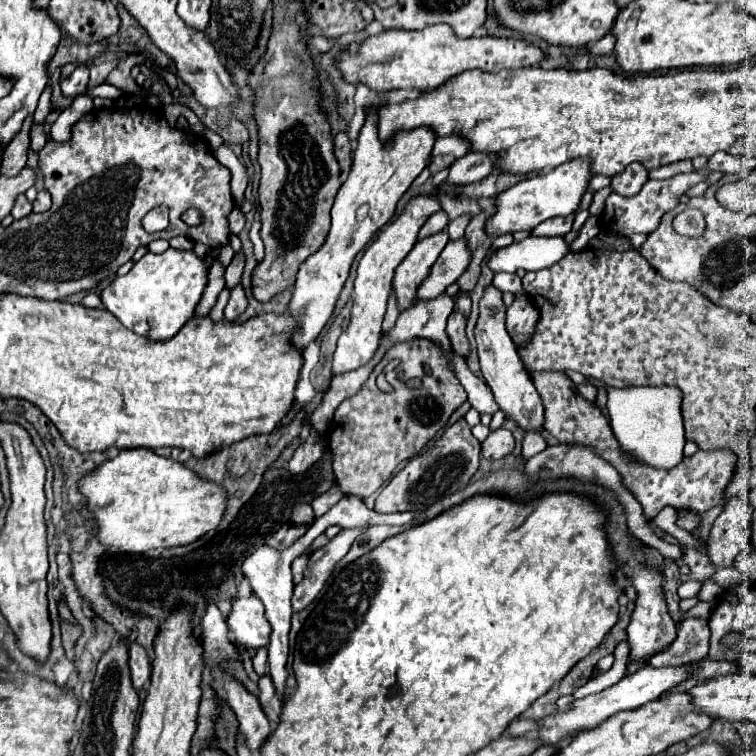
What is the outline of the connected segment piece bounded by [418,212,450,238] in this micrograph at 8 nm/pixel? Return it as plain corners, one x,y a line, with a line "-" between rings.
436,212
436,214
432,214
432,218
422,226
422,230
420,230
420,238
426,238
426,236
432,236
432,234
436,234
436,232
442,232
446,226
448,226
448,218
446,218
446,214
442,214
442,212

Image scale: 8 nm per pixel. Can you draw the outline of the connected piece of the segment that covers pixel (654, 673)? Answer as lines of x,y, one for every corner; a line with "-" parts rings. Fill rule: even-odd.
690,662
690,664
682,664
682,666
664,666
664,668
654,668
654,666
646,664
640,670
636,670
634,674
622,678
618,684
614,684
614,686
598,692
598,694
586,696
582,700
574,700
574,704
568,712
558,712
556,716
546,716
544,720
540,720
542,728
536,732
536,736
544,742
544,746
558,744
564,736
576,734
578,730
594,728
594,726
602,724
604,720
608,720
610,716
614,716
616,712
620,712
620,710
636,710
642,704
660,698
664,692
668,692
674,686
678,686
680,682
692,678
696,668
698,668
698,662

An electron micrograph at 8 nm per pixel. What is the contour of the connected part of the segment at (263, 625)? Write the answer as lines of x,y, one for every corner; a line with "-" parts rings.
234,598
226,618
232,636
246,648
266,648
270,642
270,624
264,614
264,604
258,598

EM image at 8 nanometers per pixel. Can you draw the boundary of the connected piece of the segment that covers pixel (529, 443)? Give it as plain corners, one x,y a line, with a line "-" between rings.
528,430
524,434
524,440
522,440
522,456
528,460
530,456
534,456
536,452
542,452
546,448
546,440
544,440
544,434
540,430

